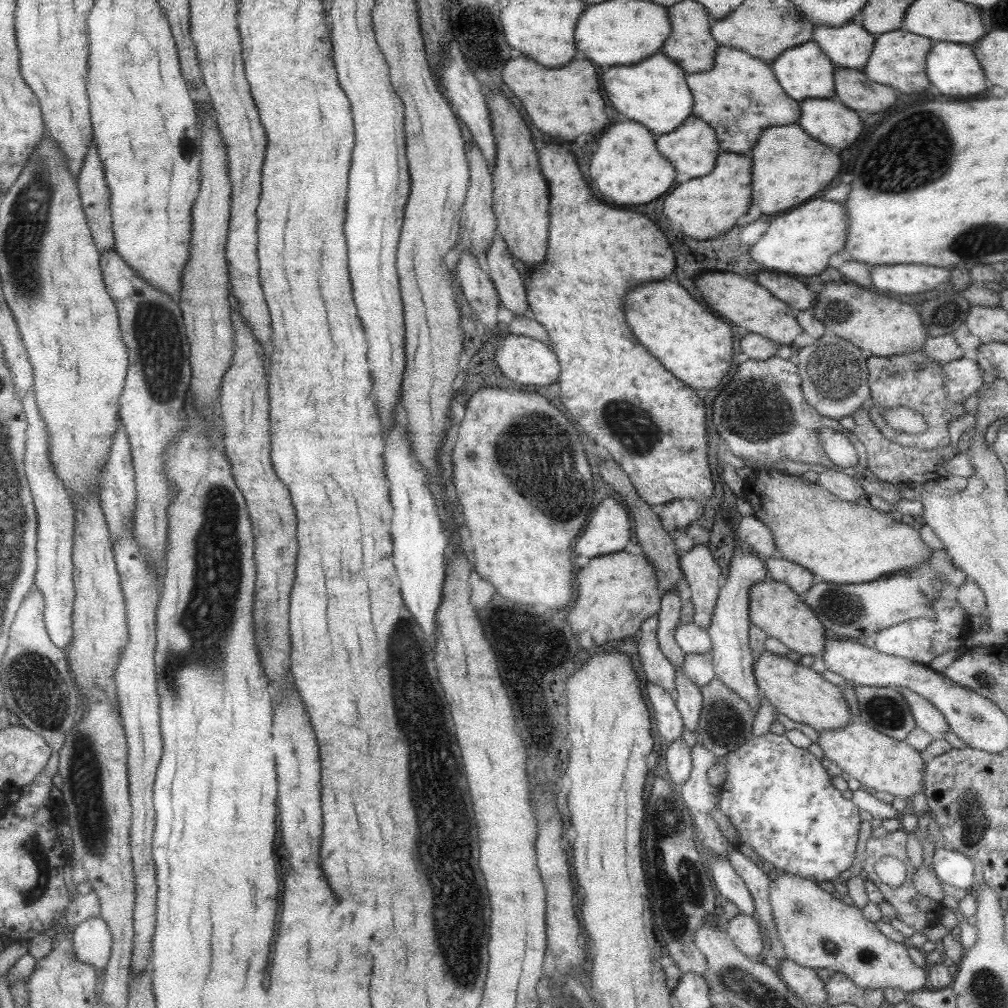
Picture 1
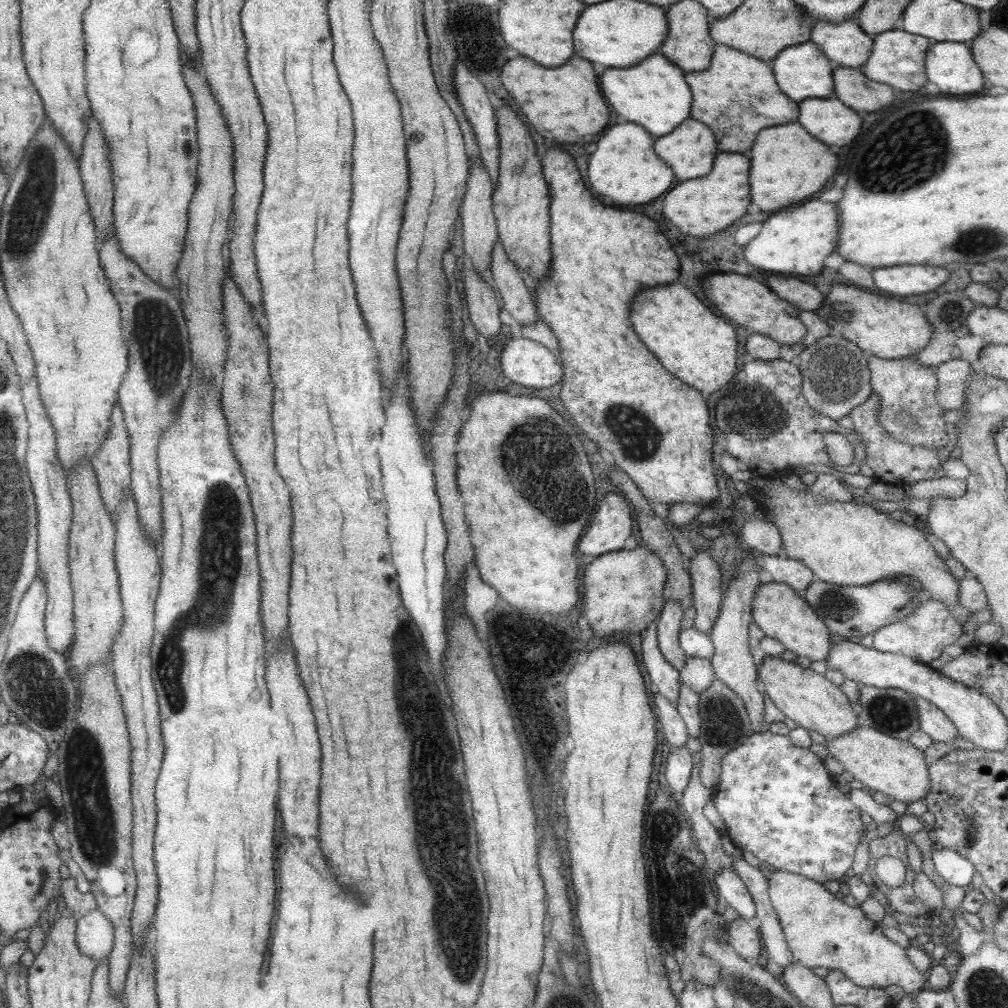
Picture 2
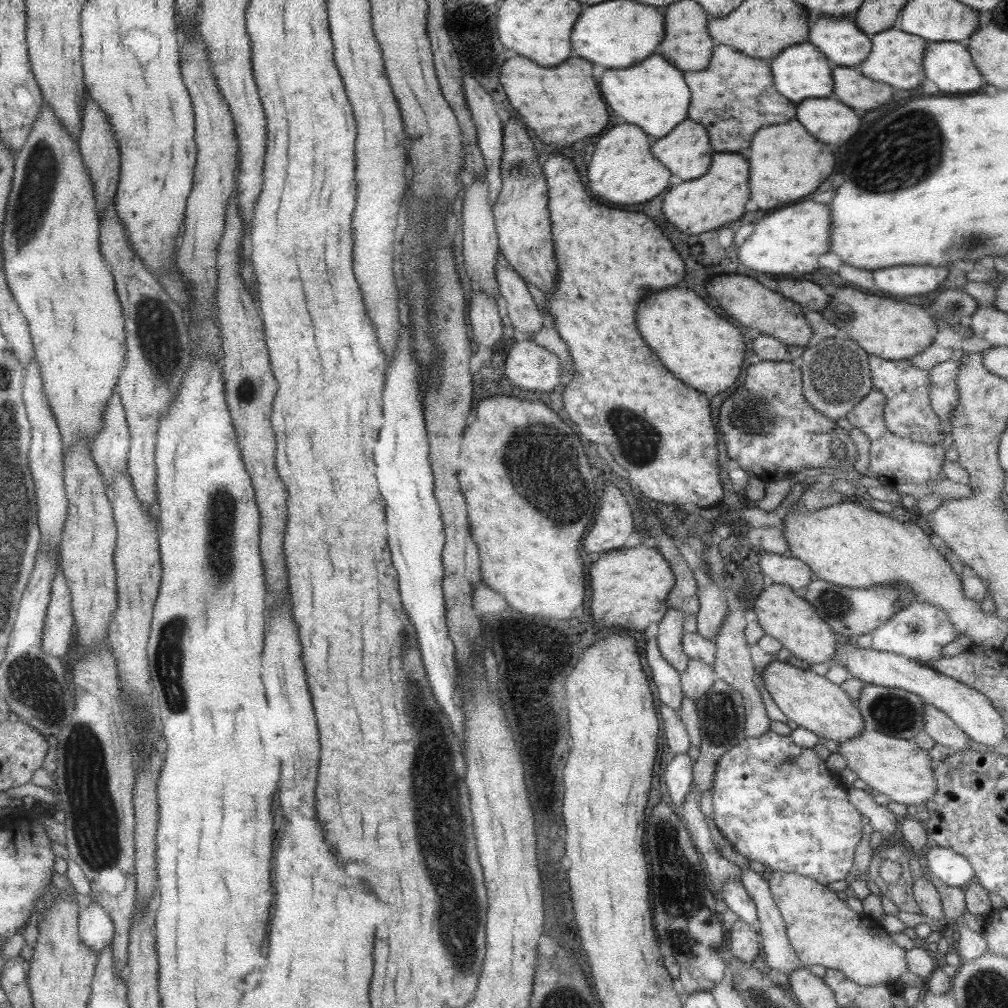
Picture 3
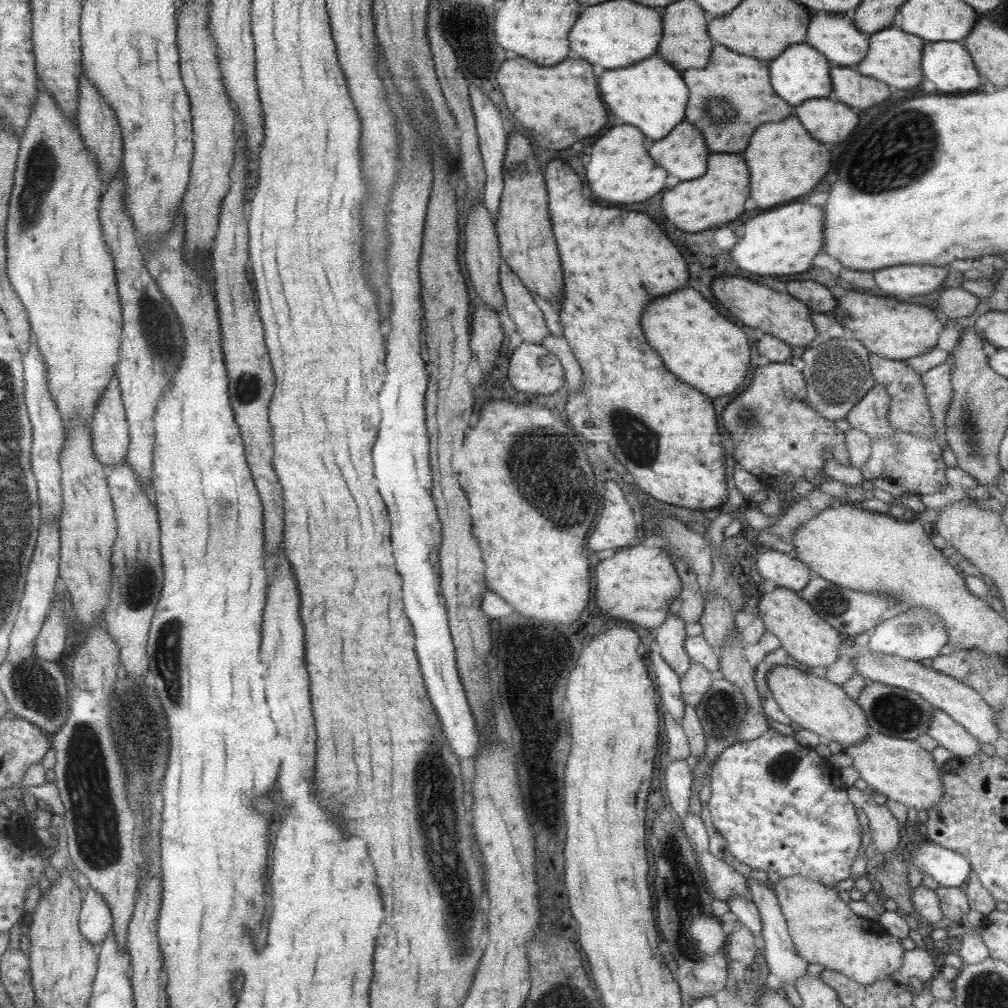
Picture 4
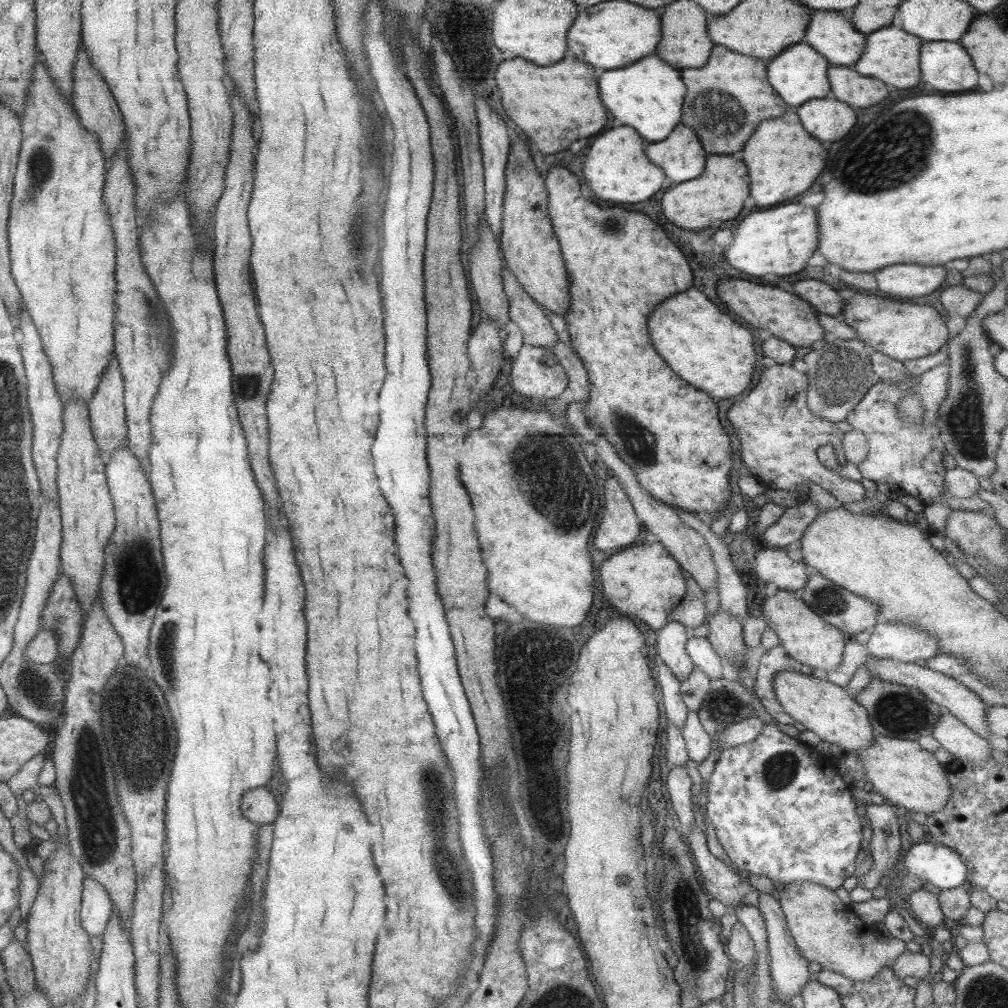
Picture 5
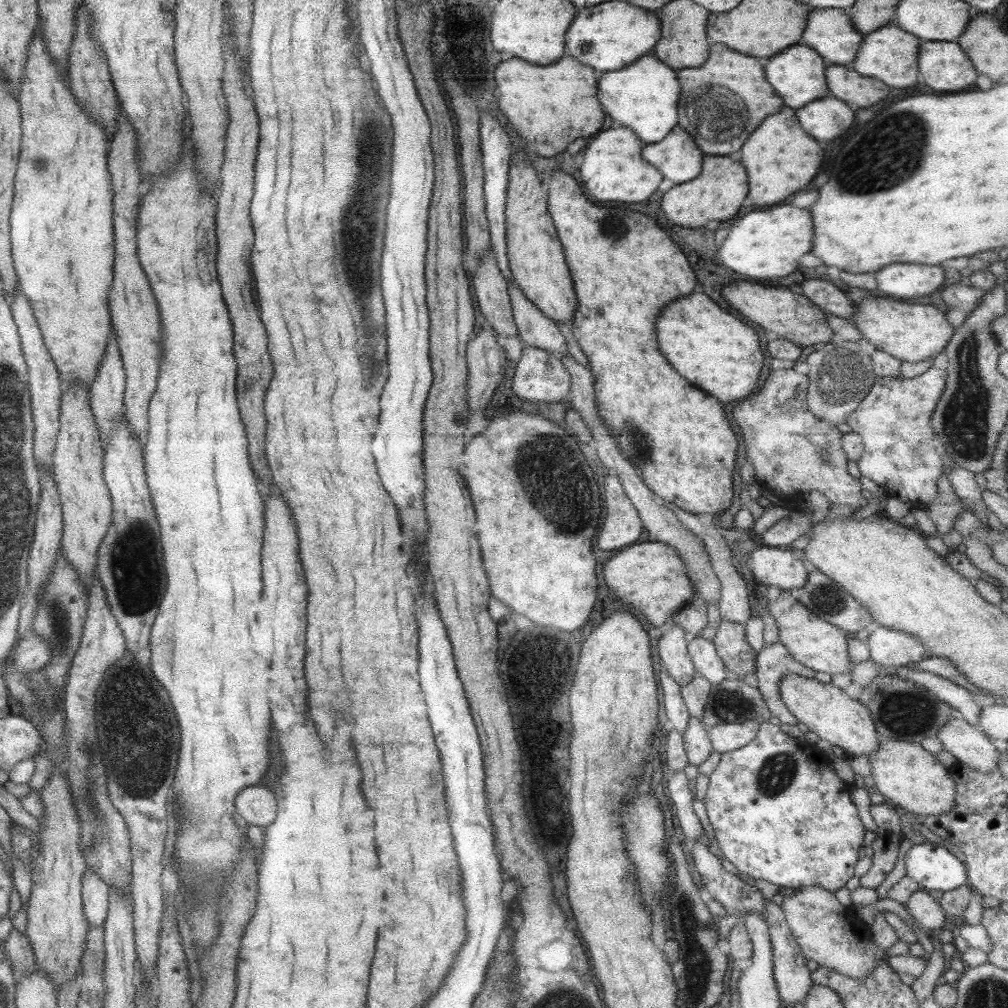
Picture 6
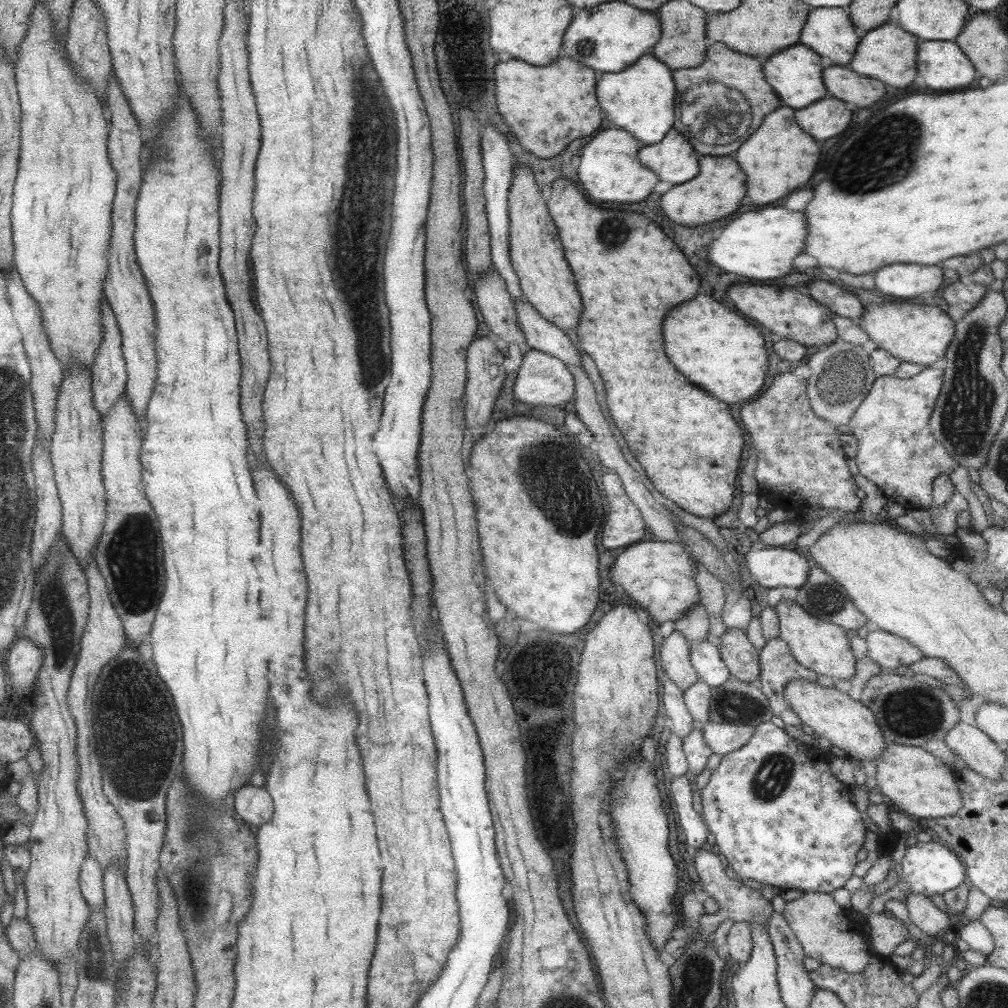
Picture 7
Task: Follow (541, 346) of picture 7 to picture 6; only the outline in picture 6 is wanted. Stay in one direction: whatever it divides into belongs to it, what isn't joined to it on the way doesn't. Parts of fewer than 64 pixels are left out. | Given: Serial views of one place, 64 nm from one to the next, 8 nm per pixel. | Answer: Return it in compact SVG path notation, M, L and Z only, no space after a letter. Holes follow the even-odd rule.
M511 279L507 282L513 321L517 334L525 346L542 348L557 356L567 353L565 339L557 325L544 314L522 293L518 284Z

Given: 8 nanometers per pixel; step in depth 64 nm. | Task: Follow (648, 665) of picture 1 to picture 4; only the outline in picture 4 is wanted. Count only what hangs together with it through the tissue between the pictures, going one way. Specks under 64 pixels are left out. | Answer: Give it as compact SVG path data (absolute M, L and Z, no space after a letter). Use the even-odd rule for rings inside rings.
M656 641L650 644L647 655L651 661L653 672L653 682L659 692L658 702L661 703L662 710L667 711L677 722L683 716L685 703L681 698L680 676L673 672L671 668L662 660L656 646Z

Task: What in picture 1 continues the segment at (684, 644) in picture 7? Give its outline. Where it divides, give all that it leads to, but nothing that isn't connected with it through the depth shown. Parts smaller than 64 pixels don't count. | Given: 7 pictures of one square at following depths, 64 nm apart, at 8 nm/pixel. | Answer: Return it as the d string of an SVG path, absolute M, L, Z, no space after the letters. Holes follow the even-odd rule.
M677 590L665 592L660 598L660 607L656 612L658 618L656 639L664 658L674 668L679 668L683 664L684 652L677 646L674 639L675 627L680 620L680 598Z

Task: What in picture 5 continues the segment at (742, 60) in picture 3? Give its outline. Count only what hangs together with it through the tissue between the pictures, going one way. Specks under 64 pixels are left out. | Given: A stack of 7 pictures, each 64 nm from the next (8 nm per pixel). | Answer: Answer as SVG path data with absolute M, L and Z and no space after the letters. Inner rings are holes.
M713 44L707 64L703 68L681 70L681 80L687 86L687 92L683 98L680 122L694 130L697 138L703 144L703 150L709 154L739 152L761 120L777 118L779 114L783 114L787 110L787 104L773 92L773 88L767 82L765 62L751 58L751 56L735 54L735 52L727 50L725 46ZM693 104L699 104L699 108L703 104L711 104L713 108L708 117L695 118L693 112L695 110L699 112L699 108L693 108ZM737 106L739 106L739 110ZM707 120L713 122L707 122ZM740 126L741 130L737 130ZM723 128L727 129L723 130ZM736 130L737 132L735 132ZM732 132L735 133L726 138L721 138L725 133ZM715 140L719 140L719 142L715 142Z

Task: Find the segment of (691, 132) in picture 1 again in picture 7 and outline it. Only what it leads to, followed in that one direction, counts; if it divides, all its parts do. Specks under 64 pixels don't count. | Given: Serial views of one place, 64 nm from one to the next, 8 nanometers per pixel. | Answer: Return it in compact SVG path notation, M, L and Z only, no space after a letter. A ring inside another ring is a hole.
M671 127L653 146L643 146L639 150L639 162L645 168L655 170L659 180L671 184L683 184L697 174L699 154L691 150L690 142L678 130Z

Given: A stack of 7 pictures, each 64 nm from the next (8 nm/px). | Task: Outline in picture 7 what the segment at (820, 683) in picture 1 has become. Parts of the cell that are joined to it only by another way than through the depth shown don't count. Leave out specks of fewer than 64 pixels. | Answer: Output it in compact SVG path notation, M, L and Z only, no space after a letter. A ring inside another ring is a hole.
M796 678L785 683L783 696L803 724L809 726L819 737L826 738L833 749L843 750L847 758L873 761L887 746L874 714L858 700L853 700L848 693L835 687L820 686L815 681Z

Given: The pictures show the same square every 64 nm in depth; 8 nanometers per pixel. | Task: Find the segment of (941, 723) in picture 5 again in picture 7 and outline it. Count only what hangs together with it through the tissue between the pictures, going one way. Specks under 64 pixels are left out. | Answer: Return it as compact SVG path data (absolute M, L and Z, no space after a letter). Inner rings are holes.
M962 720L956 722L954 727L951 727L942 738L942 741L952 750L956 758L960 758L965 765L977 774L990 778L990 781L998 781L1001 776L1001 771L1005 766L1006 754L976 726L963 723Z

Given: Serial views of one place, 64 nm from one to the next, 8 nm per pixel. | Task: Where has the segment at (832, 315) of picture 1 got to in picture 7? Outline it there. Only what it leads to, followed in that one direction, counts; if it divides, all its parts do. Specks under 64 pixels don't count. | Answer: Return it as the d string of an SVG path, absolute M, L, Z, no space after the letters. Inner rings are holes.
M909 302L867 303L856 319L857 326L877 345L901 361L930 365L944 356L954 335L954 322L936 305Z

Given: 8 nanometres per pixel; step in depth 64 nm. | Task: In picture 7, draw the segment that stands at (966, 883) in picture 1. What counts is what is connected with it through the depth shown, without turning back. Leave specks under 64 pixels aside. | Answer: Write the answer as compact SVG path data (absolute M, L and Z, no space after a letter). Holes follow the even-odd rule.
M936 839L925 843L917 842L907 847L900 864L901 877L899 880L908 884L910 894L919 893L926 897L930 897L931 894L943 894L966 881L964 864L960 858Z

